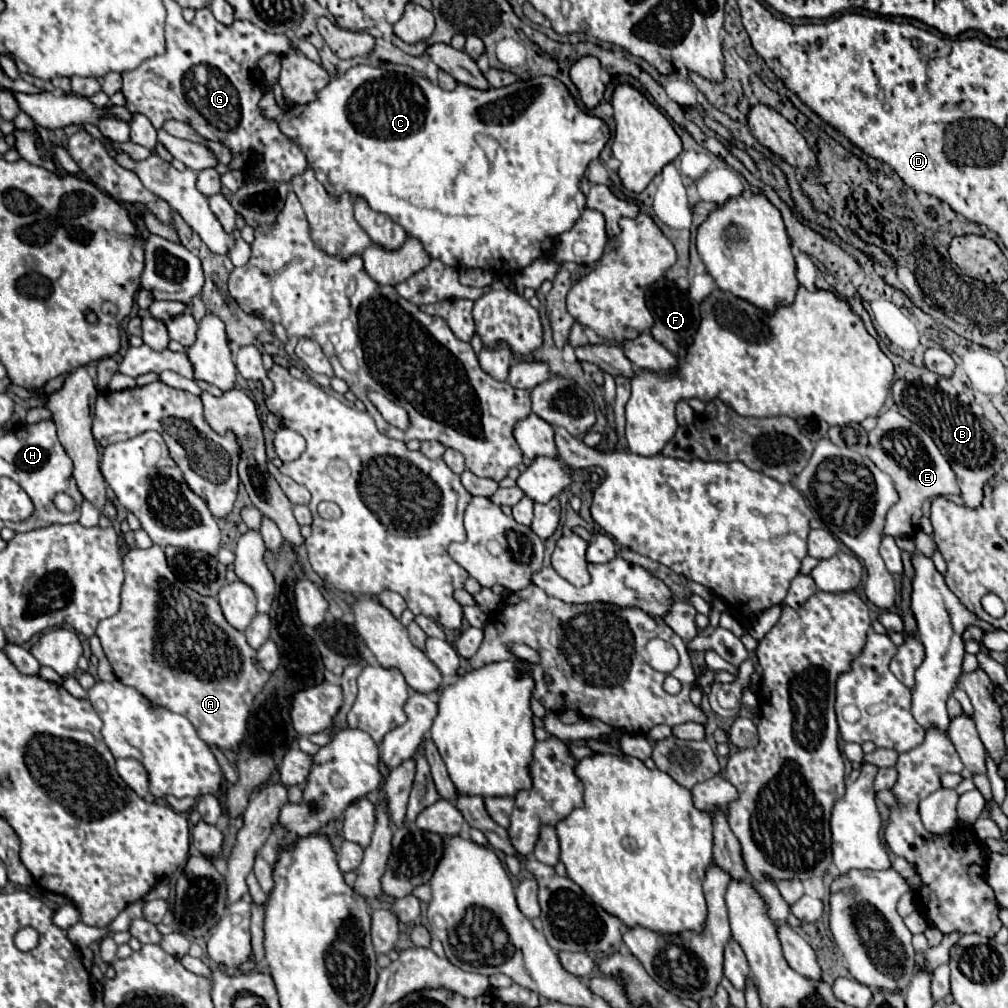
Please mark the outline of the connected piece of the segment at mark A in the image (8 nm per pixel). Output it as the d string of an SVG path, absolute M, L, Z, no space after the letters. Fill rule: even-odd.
M161 546L129 550L123 558L123 570L125 582L121 586L119 612L101 620L97 626L97 636L117 680L125 686L133 686L153 704L183 714L195 726L203 742L213 744L219 750L237 748L247 736L253 698L261 692L265 680L269 680L269 672L257 668L255 650L249 648L245 634L229 626L215 598L193 592L173 576Z

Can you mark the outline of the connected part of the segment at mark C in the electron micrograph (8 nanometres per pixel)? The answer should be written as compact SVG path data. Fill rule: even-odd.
M353 66L349 68L343 76L333 78L323 90L315 94L315 100L305 104L305 106L291 106L283 118L279 120L279 130L305 154L307 158L307 168L315 172L315 178L325 186L327 194L337 198L343 192L349 192L353 198L363 200L371 210L387 214L395 224L405 230L407 238L417 238L423 246L423 250L429 254L429 258L441 260L443 264L451 268L483 268L483 270L493 270L497 276L503 274L515 274L533 264L539 258L549 258L553 252L553 244L557 238L567 232L581 216L577 204L575 204L575 194L579 192L579 178L585 174L587 164L599 156L603 146L609 140L609 128L605 126L603 120L589 116L587 112L579 110L575 104L573 96L567 92L567 88L551 78L551 76L539 76L529 82L515 82L505 88L491 88L489 92L477 92L475 88L465 88L459 84L455 90L447 92L441 90L439 86L431 84L423 76L405 76L405 74L395 74L387 72L381 68L371 68L371 66ZM477 134L489 134L495 140L499 140L501 148L497 150L495 160L487 160L483 150L477 146L475 136Z

